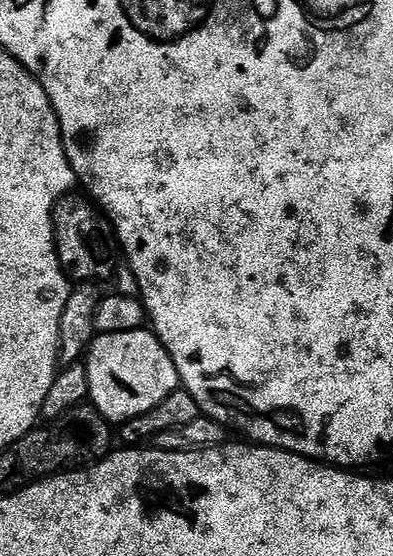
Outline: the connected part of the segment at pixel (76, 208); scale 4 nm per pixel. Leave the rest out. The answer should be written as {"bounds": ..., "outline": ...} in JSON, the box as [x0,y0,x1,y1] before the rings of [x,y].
{"bounds":[55,193,121,284],"outline":[[[68,193],[55,205],[55,248],[63,266],[63,272],[72,284],[98,284],[99,279],[107,279],[121,263],[121,255],[117,250],[115,232],[107,222],[102,211],[90,198],[82,194]]]}

